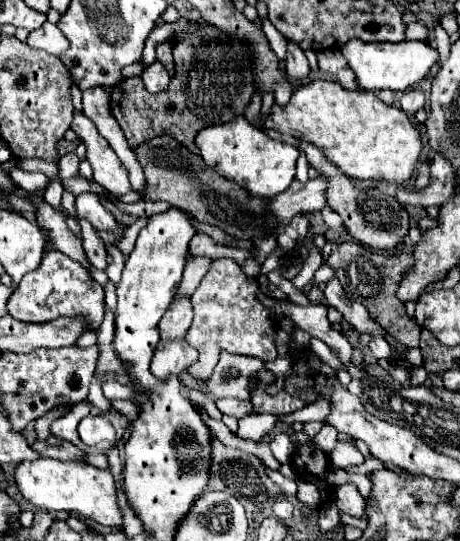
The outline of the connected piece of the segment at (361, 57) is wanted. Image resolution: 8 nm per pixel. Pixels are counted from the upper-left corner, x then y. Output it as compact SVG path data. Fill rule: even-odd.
M350 40L340 50L364 90L380 90L380 88L388 88L394 92L412 90L426 78L430 68L438 64L438 50L424 40L412 40L412 42L404 40L396 44Z

